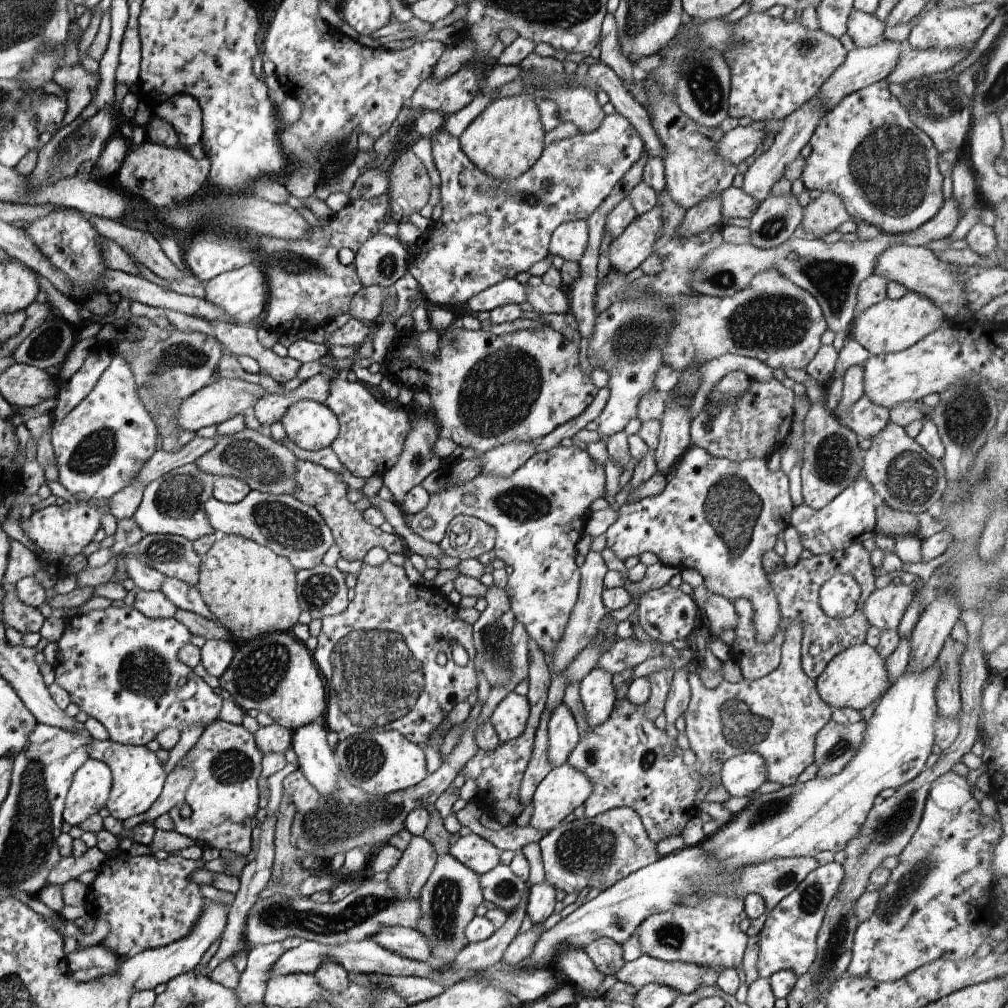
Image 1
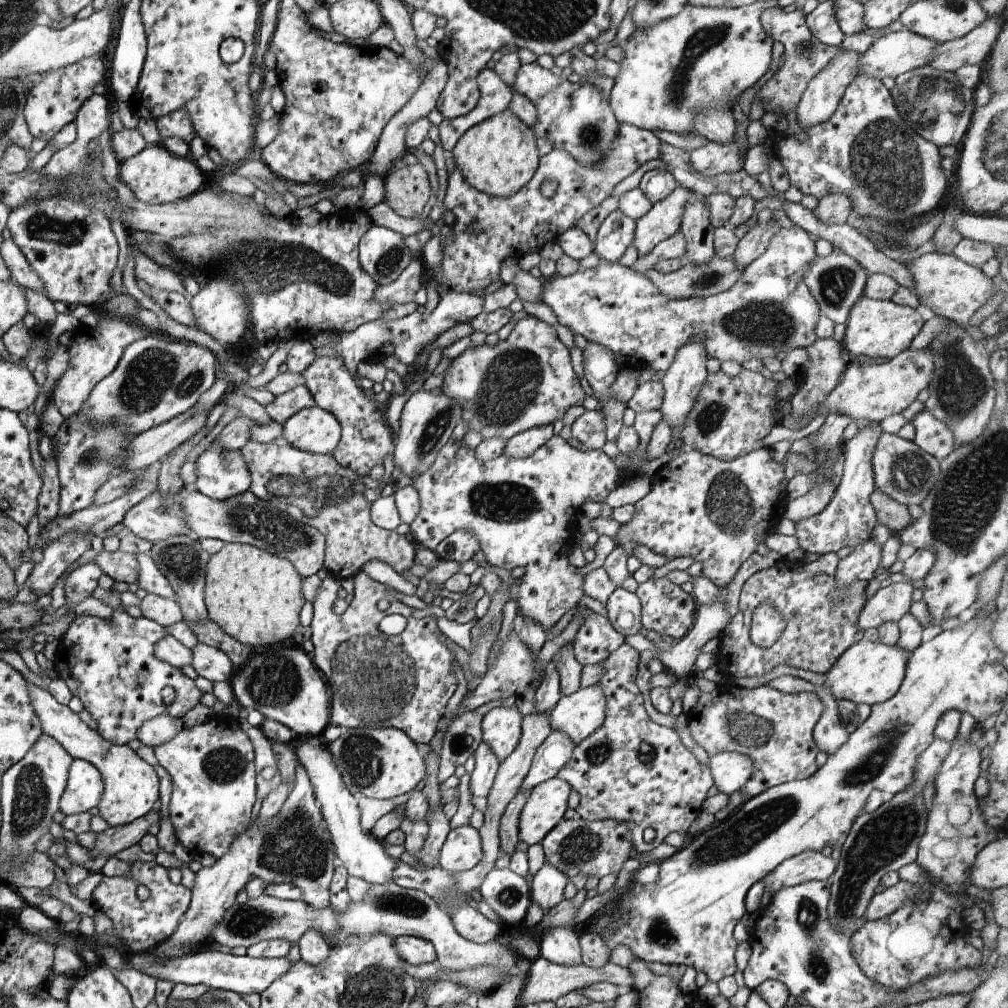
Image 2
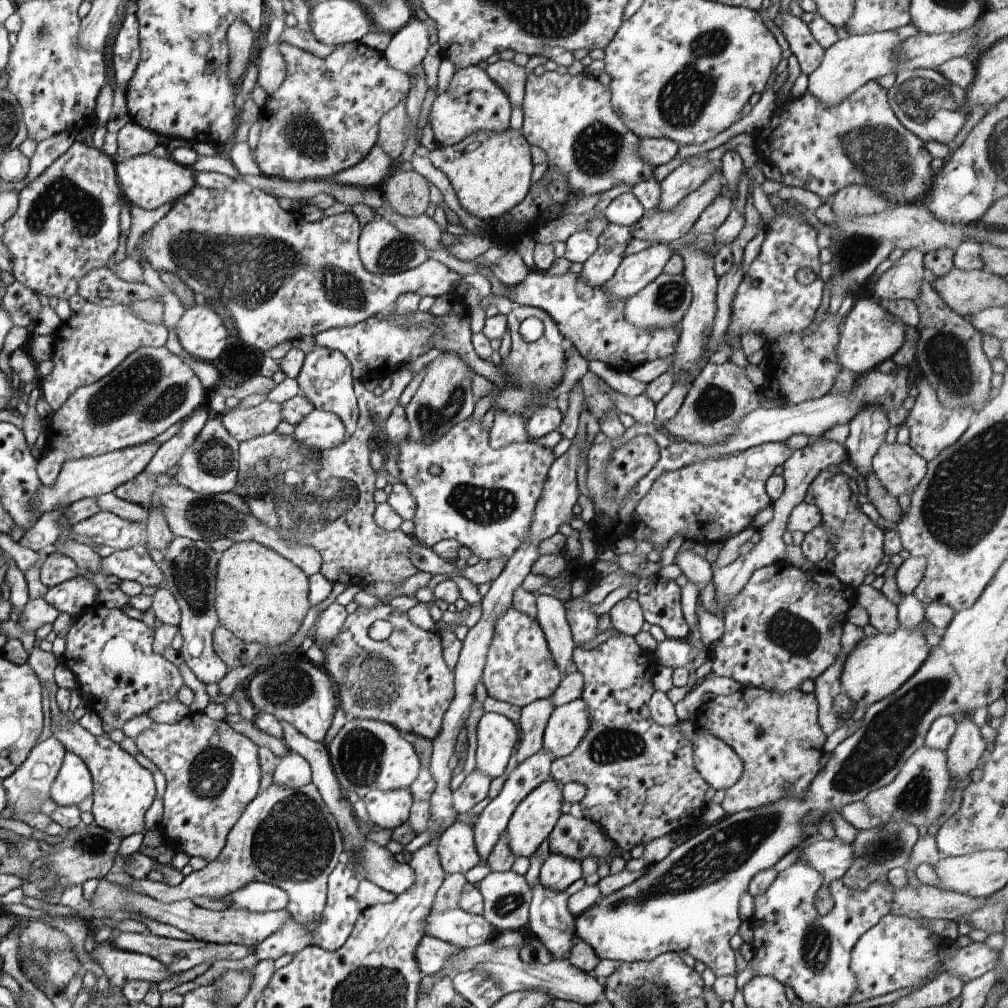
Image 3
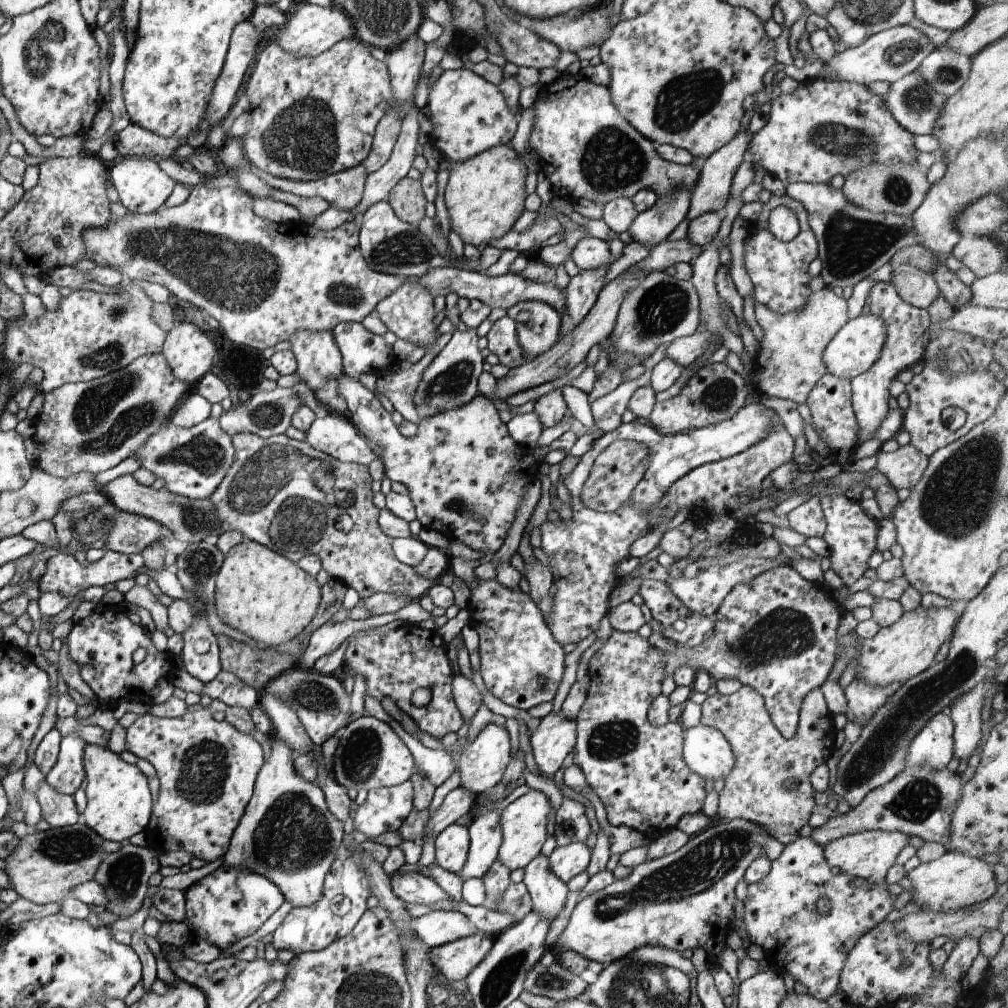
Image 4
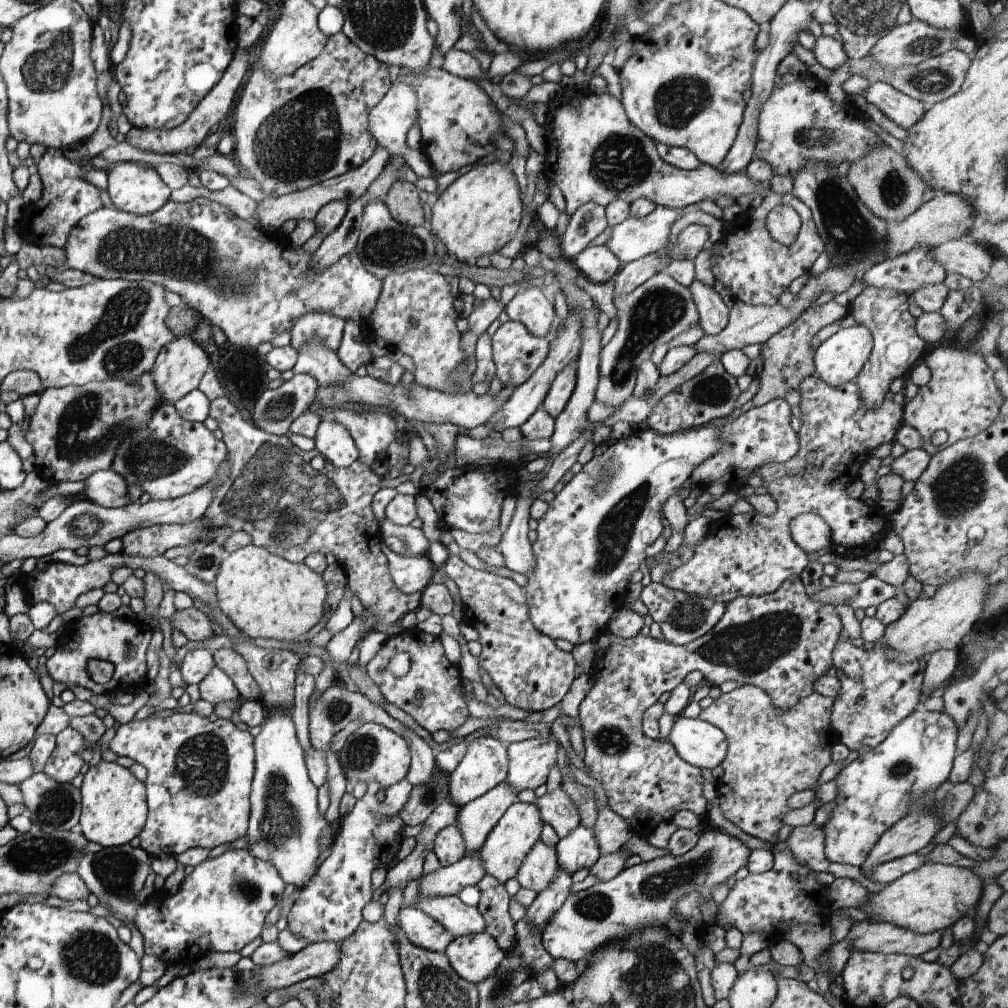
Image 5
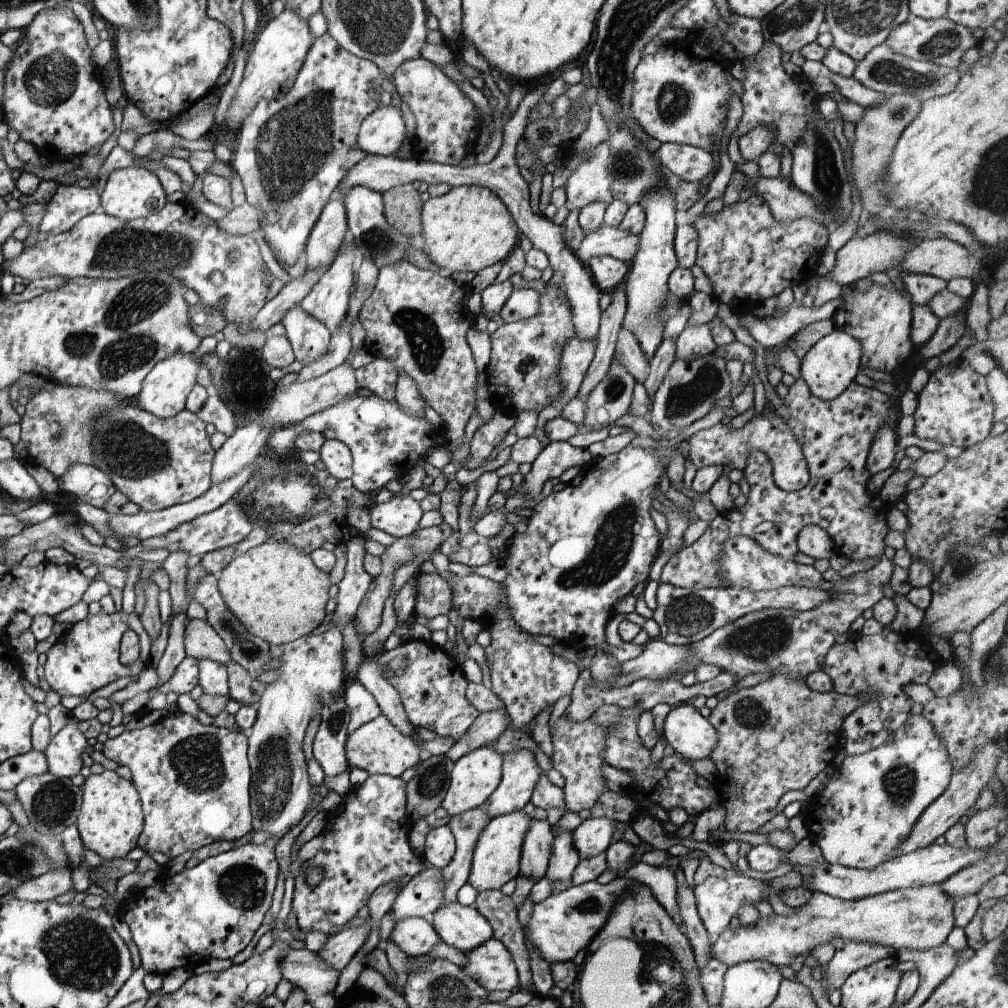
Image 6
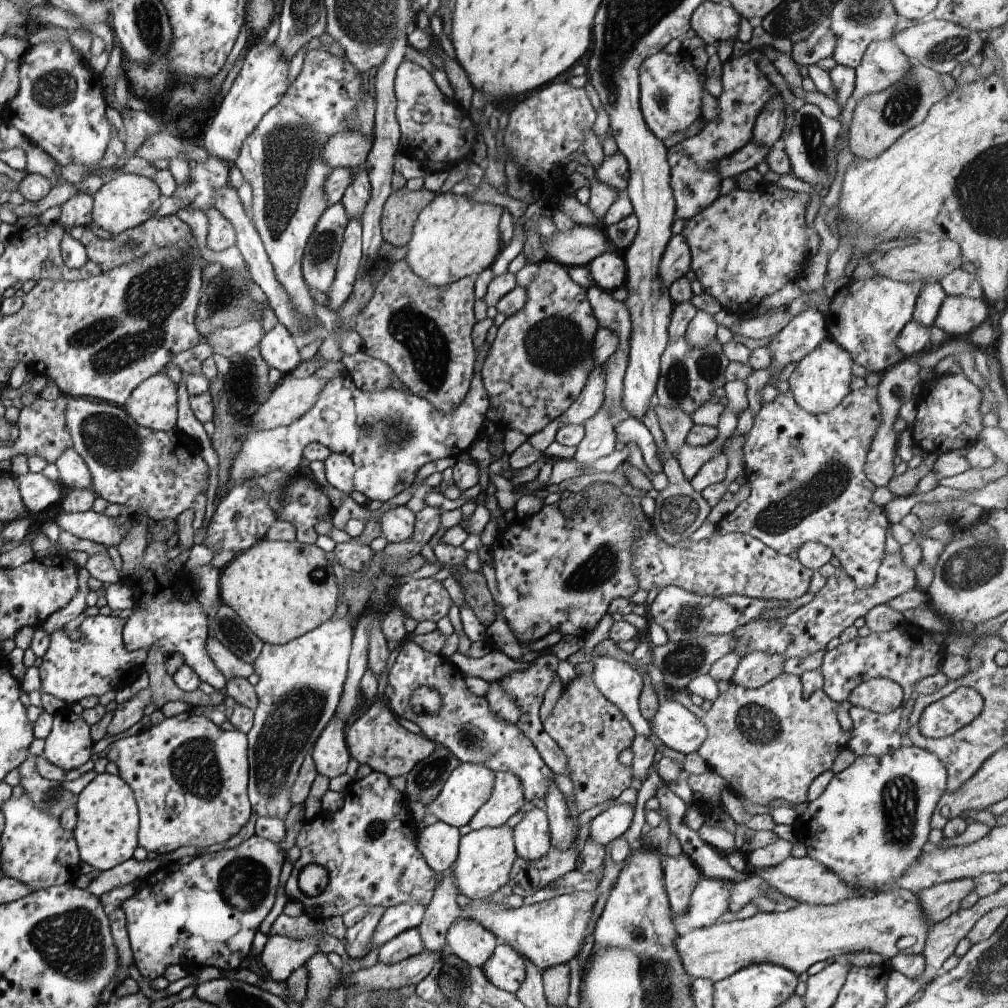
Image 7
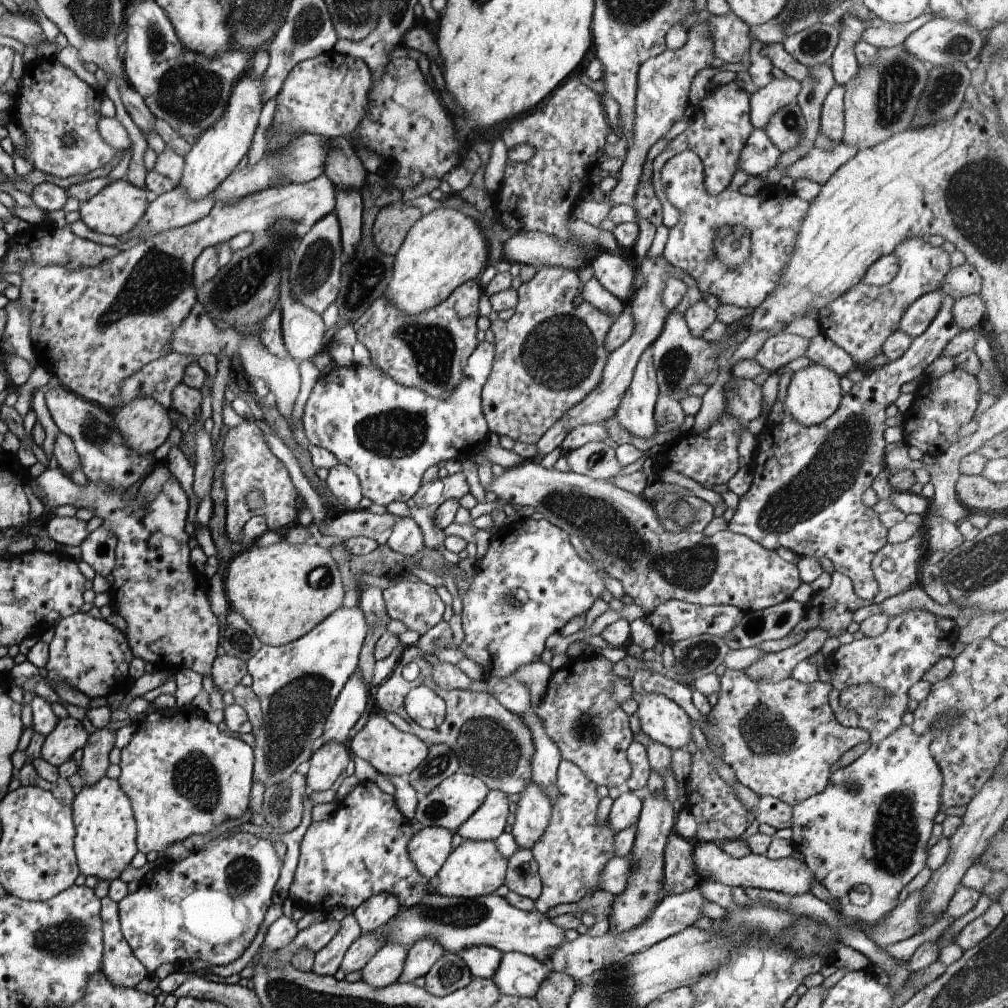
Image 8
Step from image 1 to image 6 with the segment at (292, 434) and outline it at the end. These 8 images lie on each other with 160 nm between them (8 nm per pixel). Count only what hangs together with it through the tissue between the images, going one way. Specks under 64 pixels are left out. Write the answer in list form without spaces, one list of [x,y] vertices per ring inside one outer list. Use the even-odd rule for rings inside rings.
[[[325,439],[319,450],[320,464],[332,477],[338,480],[350,479],[353,475],[353,456],[351,450],[342,441]]]

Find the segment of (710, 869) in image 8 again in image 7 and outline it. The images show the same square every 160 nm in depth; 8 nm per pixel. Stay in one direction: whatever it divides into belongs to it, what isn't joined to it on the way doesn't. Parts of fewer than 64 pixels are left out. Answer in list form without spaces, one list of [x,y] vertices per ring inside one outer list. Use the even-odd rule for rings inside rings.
[[[808,856],[802,858],[788,857],[778,866],[769,869],[751,869],[749,872],[760,876],[764,881],[776,888],[785,896],[799,903],[808,903],[811,905],[833,905],[834,903],[860,897],[861,892],[857,891],[854,886],[842,882],[835,872],[827,869],[820,861],[816,861]]]

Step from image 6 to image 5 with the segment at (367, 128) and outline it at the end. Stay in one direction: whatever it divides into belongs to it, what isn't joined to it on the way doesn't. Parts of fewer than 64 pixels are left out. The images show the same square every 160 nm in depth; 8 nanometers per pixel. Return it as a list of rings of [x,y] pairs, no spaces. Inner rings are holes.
[[[396,80],[391,84],[384,98],[369,112],[368,128],[375,139],[375,143],[384,149],[390,156],[398,155],[407,163],[408,167],[418,177],[437,178],[438,174],[431,166],[430,160],[421,150],[412,150],[406,144],[406,133],[412,124],[417,121],[417,96],[411,86]]]

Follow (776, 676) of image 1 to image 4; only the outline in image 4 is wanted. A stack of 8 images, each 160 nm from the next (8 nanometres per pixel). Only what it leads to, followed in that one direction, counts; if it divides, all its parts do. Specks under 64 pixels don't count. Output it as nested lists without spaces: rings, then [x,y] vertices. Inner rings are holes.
[[[742,685],[742,686],[741,686],[741,687],[740,687],[740,690],[737,690],[737,691],[736,691],[736,692],[734,692],[734,694],[731,694],[731,695],[723,695],[723,694],[720,694],[720,693],[716,693],[716,694],[714,694],[714,695],[713,695],[713,696],[710,696],[710,697],[707,697],[707,698],[706,698],[706,700],[704,700],[704,702],[703,702],[703,703],[702,703],[702,705],[701,705],[701,715],[702,715],[702,718],[701,718],[701,724],[702,724],[702,725],[708,725],[708,726],[711,726],[711,727],[714,727],[714,728],[717,728],[717,729],[718,729],[718,730],[719,730],[719,731],[720,731],[720,732],[721,732],[721,733],[722,733],[722,734],[723,734],[723,736],[724,736],[724,737],[726,737],[726,740],[728,740],[728,742],[729,742],[729,743],[730,743],[730,744],[731,744],[731,747],[732,747],[732,748],[733,748],[733,753],[734,753],[734,754],[735,754],[735,765],[734,765],[734,768],[733,768],[733,769],[732,769],[732,770],[731,770],[731,771],[730,771],[730,774],[729,774],[729,775],[728,775],[728,776],[727,776],[727,777],[726,777],[726,778],[725,778],[725,780],[724,780],[724,781],[725,781],[725,787],[724,787],[724,788],[723,788],[723,789],[722,789],[722,792],[721,792],[721,793],[720,793],[720,794],[719,794],[719,805],[718,805],[718,812],[717,812],[717,815],[718,815],[718,816],[720,816],[720,818],[722,818],[722,820],[723,820],[723,821],[726,821],[726,820],[728,820],[728,821],[731,821],[731,820],[738,820],[738,819],[742,819],[742,820],[744,820],[744,819],[746,819],[746,820],[749,820],[749,821],[750,821],[750,822],[755,822],[755,823],[756,823],[756,824],[757,824],[757,825],[762,825],[762,826],[765,826],[765,827],[766,827],[766,828],[767,828],[767,831],[768,831],[768,832],[769,832],[769,833],[770,833],[770,834],[771,834],[771,836],[772,836],[772,837],[774,837],[774,838],[776,838],[776,839],[777,839],[777,840],[779,840],[779,841],[780,841],[780,842],[782,842],[782,843],[784,843],[784,844],[785,844],[785,845],[787,845],[787,844],[788,844],[788,843],[793,843],[793,842],[794,842],[794,841],[795,841],[795,840],[796,840],[796,839],[797,839],[797,838],[798,838],[798,837],[799,837],[799,835],[798,835],[798,832],[800,832],[800,828],[802,828],[802,826],[804,826],[804,825],[805,825],[805,824],[808,824],[808,819],[809,819],[809,818],[810,818],[810,816],[812,816],[812,813],[813,813],[813,811],[814,811],[814,810],[816,810],[816,809],[818,809],[818,807],[817,807],[817,806],[816,806],[816,802],[815,802],[815,792],[816,792],[816,791],[815,791],[815,790],[814,790],[814,787],[812,787],[812,783],[810,783],[810,779],[809,779],[809,775],[810,775],[810,774],[811,774],[811,772],[812,772],[812,771],[813,771],[813,770],[814,770],[814,768],[816,768],[816,766],[818,766],[818,765],[819,765],[819,764],[820,764],[820,763],[822,763],[822,762],[823,762],[823,761],[825,761],[825,762],[832,762],[832,761],[833,761],[833,758],[834,758],[834,754],[835,754],[835,751],[836,751],[836,748],[835,748],[835,737],[836,737],[836,735],[837,735],[837,729],[836,729],[836,728],[834,728],[834,724],[832,724],[832,723],[831,723],[831,720],[834,720],[834,717],[835,717],[835,716],[834,716],[834,715],[833,715],[833,713],[831,713],[831,712],[830,712],[830,711],[829,711],[829,708],[828,708],[828,705],[827,705],[827,704],[826,704],[826,701],[825,701],[825,698],[824,698],[824,695],[823,695],[823,692],[822,692],[822,689],[821,689],[821,688],[817,688],[817,689],[814,689],[814,690],[811,690],[811,691],[810,691],[810,692],[809,692],[809,693],[808,693],[808,694],[807,694],[807,695],[806,695],[806,696],[805,696],[805,697],[804,697],[804,700],[803,700],[803,701],[802,701],[802,704],[801,704],[801,709],[800,709],[800,710],[799,710],[799,723],[798,723],[798,726],[797,726],[797,731],[796,731],[796,732],[795,732],[795,735],[794,735],[794,736],[793,736],[793,737],[792,737],[792,738],[784,738],[784,736],[782,736],[782,734],[780,734],[780,731],[779,731],[779,730],[778,730],[778,729],[777,729],[777,728],[776,728],[776,725],[775,725],[775,724],[774,724],[774,723],[773,723],[773,722],[772,722],[772,719],[771,719],[771,716],[770,716],[770,715],[769,715],[769,712],[768,712],[768,711],[767,711],[767,708],[766,708],[766,705],[765,705],[765,702],[764,702],[764,699],[763,699],[763,696],[762,696],[762,695],[761,695],[761,694],[760,694],[760,693],[759,693],[759,692],[758,692],[758,691],[757,691],[757,690],[754,690],[754,688],[752,688],[752,687],[751,687],[751,686],[748,686],[748,685]],[[794,778],[796,778],[796,780],[800,780],[800,782],[798,782],[798,784],[796,784],[796,788],[792,788],[792,787],[790,787],[790,788],[784,788],[784,786],[782,786],[782,784],[784,784],[784,783],[785,783],[785,782],[788,782],[788,780],[794,780]]]

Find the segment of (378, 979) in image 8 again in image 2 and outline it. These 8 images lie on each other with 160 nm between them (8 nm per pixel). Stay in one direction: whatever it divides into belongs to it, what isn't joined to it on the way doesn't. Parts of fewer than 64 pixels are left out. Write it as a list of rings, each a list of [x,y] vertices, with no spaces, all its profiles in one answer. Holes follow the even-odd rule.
[[[466,905],[458,909],[451,919],[456,932],[462,938],[478,944],[496,940],[503,931],[503,925],[488,920],[486,916],[472,905]]]

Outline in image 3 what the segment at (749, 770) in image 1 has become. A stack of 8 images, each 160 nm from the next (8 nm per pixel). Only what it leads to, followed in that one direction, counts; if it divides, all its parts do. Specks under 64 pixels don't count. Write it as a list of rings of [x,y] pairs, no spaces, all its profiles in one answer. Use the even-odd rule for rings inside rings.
[[[697,732],[693,745],[695,769],[717,791],[734,786],[743,773],[742,759],[723,740]]]

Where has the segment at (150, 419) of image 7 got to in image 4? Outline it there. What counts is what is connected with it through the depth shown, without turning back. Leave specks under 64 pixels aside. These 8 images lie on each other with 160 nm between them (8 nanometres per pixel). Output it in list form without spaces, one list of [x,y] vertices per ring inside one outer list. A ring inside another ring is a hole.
[[[175,322],[162,354],[179,379],[193,387],[213,368],[219,352],[218,342],[194,323]]]

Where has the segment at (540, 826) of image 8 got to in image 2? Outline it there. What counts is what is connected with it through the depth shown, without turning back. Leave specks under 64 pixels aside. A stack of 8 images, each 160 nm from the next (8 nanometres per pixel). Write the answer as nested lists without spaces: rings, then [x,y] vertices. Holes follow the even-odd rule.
[[[559,926],[545,929],[538,940],[539,956],[565,967],[582,964],[579,938],[573,926]]]

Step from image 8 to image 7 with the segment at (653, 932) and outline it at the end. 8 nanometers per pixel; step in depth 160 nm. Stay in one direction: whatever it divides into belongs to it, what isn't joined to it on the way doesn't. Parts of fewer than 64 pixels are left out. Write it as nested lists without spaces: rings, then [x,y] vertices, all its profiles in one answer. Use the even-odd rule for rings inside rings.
[[[702,875],[694,887],[687,912],[673,917],[675,928],[683,924],[688,928],[701,929],[718,923],[722,914],[729,910],[732,882]]]

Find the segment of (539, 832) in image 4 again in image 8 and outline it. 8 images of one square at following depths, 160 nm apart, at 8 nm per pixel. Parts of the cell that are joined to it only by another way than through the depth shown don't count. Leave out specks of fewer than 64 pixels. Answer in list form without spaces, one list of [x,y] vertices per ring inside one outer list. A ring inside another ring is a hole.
[[[463,840],[450,853],[442,868],[438,871],[439,886],[437,892],[445,897],[479,897],[491,895],[498,887],[505,884],[509,860],[500,854],[496,841]]]

